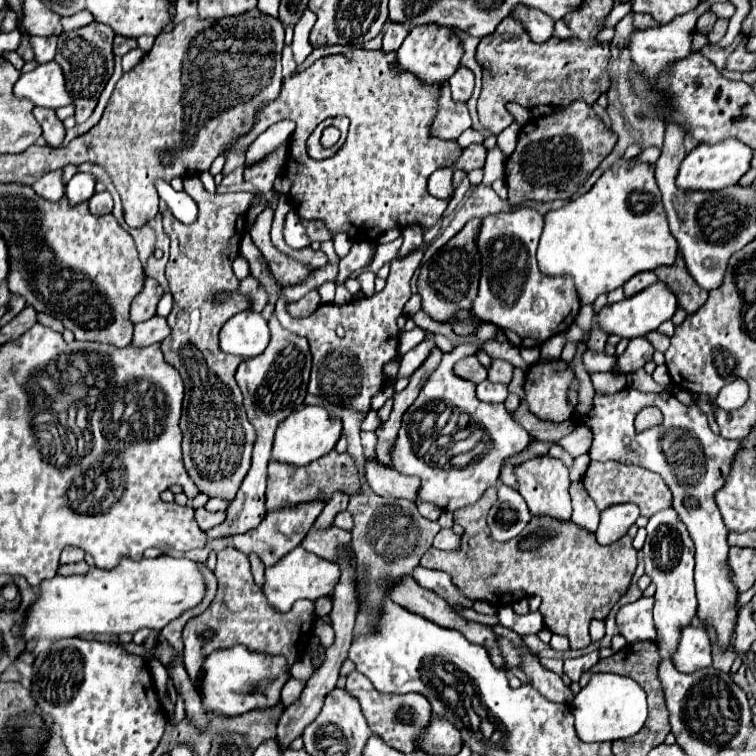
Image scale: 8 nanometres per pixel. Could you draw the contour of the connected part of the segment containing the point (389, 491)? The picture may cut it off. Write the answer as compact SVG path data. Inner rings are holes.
M376 460L366 462L366 478L370 488L384 498L404 498L404 500L418 500L420 478L418 476L404 476L394 468L380 468Z

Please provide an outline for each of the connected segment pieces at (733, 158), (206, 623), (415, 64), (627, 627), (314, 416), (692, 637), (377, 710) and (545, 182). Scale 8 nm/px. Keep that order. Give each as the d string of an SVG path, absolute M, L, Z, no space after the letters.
M728 138L718 144L700 144L682 160L680 172L676 178L676 186L680 190L704 190L704 192L734 186L748 172L752 154L754 154L754 150L736 138Z
M230 544L218 552L216 562L216 578L218 578L218 592L210 608L200 614L198 618L192 618L184 628L184 666L188 676L198 682L202 676L202 664L204 658L210 656L214 650L230 648L236 644L242 644L250 650L264 652L264 654L280 654L288 660L288 666L296 662L296 658L304 652L308 638L312 638L312 614L314 614L314 602L300 600L292 606L290 612L282 614L274 610L268 602L262 590L254 584L250 574L250 562L248 558L240 556L236 548Z
M424 24L420 28L412 28L402 48L396 54L396 68L400 72L412 72L418 76L422 84L440 86L444 84L460 66L462 44L454 36L452 28L436 28L436 24Z
M640 598L638 602L626 604L620 608L616 622L618 622L620 634L626 638L628 644L634 644L640 640L658 642L656 626L652 620L652 606L654 606L654 598Z
M322 406L298 408L276 430L272 458L280 460L280 462L286 462L286 464L306 466L306 464L326 456L336 446L340 434L342 434L342 420L334 414L330 414L326 408L322 408Z
M688 624L680 632L680 642L672 654L674 668L680 672L696 672L712 664L712 648L702 626Z
M356 670L348 676L346 692L360 702L362 714L364 714L370 730L376 736L380 736L390 748L400 750L404 754L414 750L414 736L418 736L428 726L428 720L430 720L430 714L432 714L430 702L424 696L420 696L420 694L386 696L382 692L376 692L376 688L372 688L372 682L364 674L360 674Z
M572 102L564 110L530 120L520 130L516 150L506 160L504 182L508 188L508 202L520 206L524 200L570 200L614 146L616 134L604 126L600 116L586 102Z

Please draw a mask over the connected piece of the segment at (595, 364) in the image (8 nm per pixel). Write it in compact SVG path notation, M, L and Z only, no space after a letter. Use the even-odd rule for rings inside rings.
M586 350L582 362L588 372L614 372L616 368L616 356L610 356L606 352L596 352L596 350Z

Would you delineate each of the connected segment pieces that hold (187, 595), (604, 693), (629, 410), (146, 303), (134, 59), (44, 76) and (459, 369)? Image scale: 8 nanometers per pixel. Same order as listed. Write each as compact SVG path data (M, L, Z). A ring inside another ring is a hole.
M158 556L154 560L122 560L112 572L90 568L86 576L60 576L40 586L34 608L28 610L22 626L14 632L24 640L60 640L78 634L122 634L142 628L162 630L168 622L198 606L204 598L206 584L196 562L188 558Z
M596 674L586 688L572 702L576 718L576 734L582 742L614 742L626 740L640 732L646 722L646 696L644 690L626 676Z
M632 386L622 388L616 394L596 394L592 400L590 412L578 416L576 424L584 424L592 430L590 460L594 462L622 462L642 466L662 476L666 486L672 492L672 508L678 512L680 520L686 524L694 544L696 544L696 598L698 598L698 618L702 624L714 626L718 642L726 648L734 636L736 626L736 588L730 580L728 558L728 528L724 526L722 514L716 504L716 492L726 484L730 466L738 454L740 440L726 440L720 434L714 434L708 426L704 412L692 404L686 406L678 402L672 394L646 394ZM644 406L658 406L662 412L660 428L648 428L636 432L634 416Z
M146 278L144 290L132 300L132 306L130 306L132 324L150 320L156 314L156 304L162 298L162 294L164 294L164 290L160 290L160 284L152 278Z
M134 48L132 52L124 54L124 56L122 56L122 70L124 70L124 72L130 72L130 70L138 64L138 60L140 60L144 54L145 52L142 52L140 48Z
M56 62L40 64L32 72L22 74L14 86L14 92L20 98L32 100L36 106L50 110L72 104L72 98L66 90L62 68Z
M476 356L462 358L462 360L454 366L454 374L460 376L460 378L464 378L464 380L472 380L472 382L476 382L476 384L482 382L482 380L486 380L486 376L488 376L486 368L478 362Z

